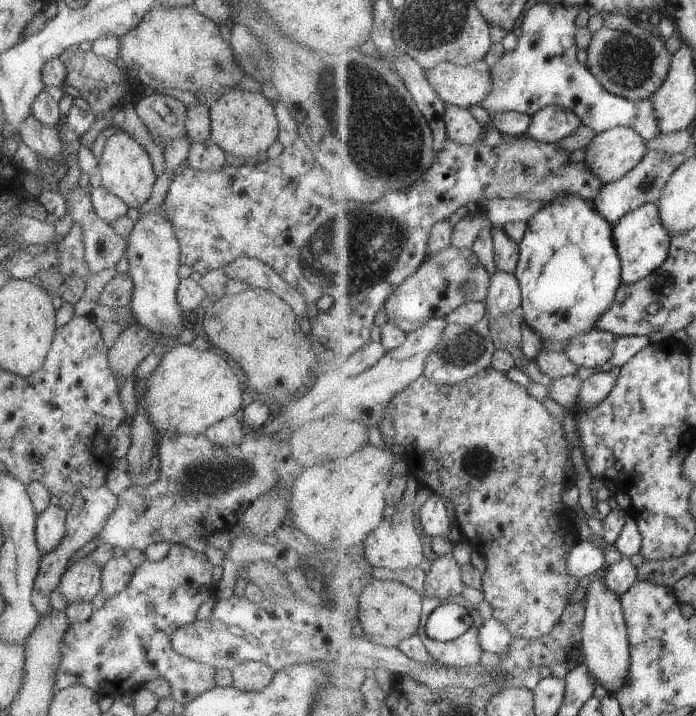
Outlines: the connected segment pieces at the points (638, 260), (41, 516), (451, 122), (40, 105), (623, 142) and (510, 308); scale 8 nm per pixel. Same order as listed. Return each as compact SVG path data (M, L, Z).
M645 203L614 225L614 238L622 260L622 282L625 284L636 283L653 274L669 258L672 238L661 222L660 212L657 203Z
M47 505L45 510L36 514L34 526L34 539L39 554L51 552L65 534L65 510L57 505Z
M448 105L444 119L447 124L448 137L457 144L473 144L485 133L486 128L475 120L475 116L467 108Z
M64 84L61 86L45 86L41 92L32 100L30 114L35 117L38 126L43 128L54 128L61 121L58 109L59 99L62 97Z
M616 126L594 136L586 146L584 161L607 184L621 180L647 153L647 141L641 134Z
M495 271L485 299L487 317L499 318L509 312L516 312L521 309L522 302L522 288L515 273Z

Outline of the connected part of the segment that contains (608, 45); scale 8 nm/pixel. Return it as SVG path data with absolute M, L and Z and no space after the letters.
M638 23L627 32L603 26L592 35L587 53L587 67L604 86L604 90L637 102L650 99L663 86L672 68L674 55L665 46L665 39L661 40Z

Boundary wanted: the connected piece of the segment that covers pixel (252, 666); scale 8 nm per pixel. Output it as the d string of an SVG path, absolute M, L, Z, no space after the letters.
M245 661L236 664L231 670L231 687L241 692L260 691L271 682L274 670L259 661Z

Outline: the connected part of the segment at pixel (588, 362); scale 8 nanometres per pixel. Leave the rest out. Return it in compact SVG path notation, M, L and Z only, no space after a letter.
M595 327L587 334L571 338L565 346L565 353L578 367L599 369L600 365L611 362L617 337L612 332Z

